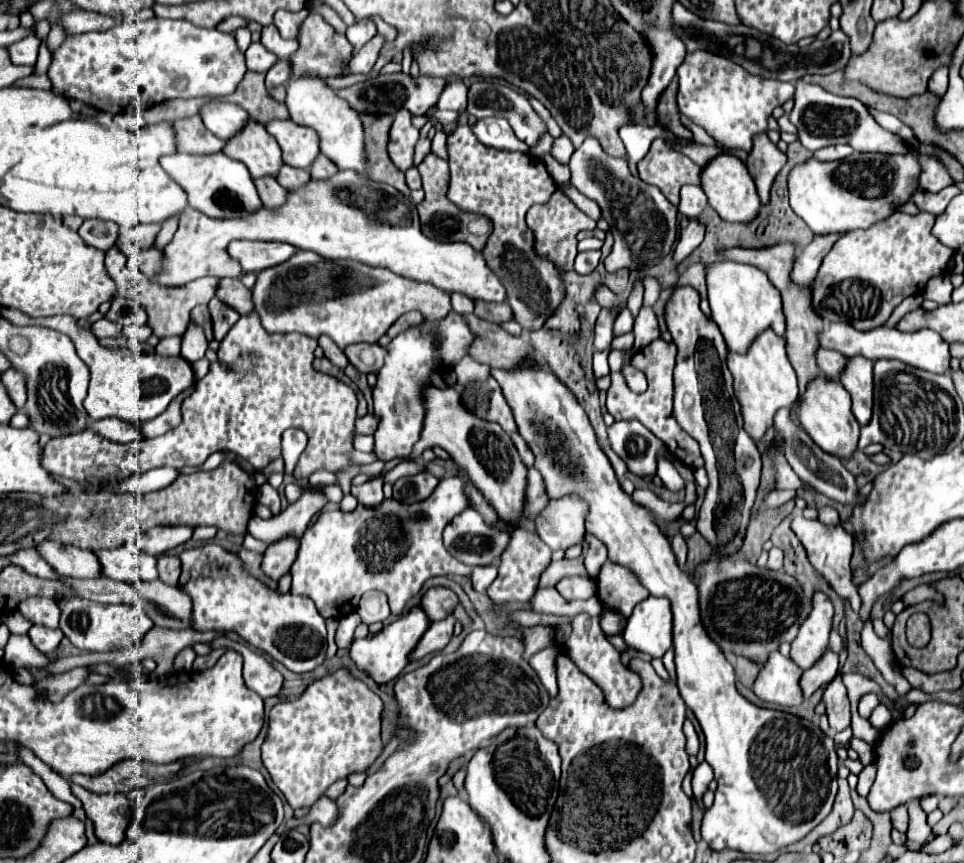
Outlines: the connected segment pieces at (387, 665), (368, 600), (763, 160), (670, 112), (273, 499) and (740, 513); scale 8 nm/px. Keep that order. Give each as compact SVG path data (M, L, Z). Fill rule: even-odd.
M412 608L406 616L400 616L396 622L384 626L378 634L368 634L362 640L354 640L350 646L350 658L358 670L366 672L376 684L386 684L394 680L406 666L408 654L418 644L422 634L428 630L428 618L424 616L422 608Z
M372 590L372 592L366 592L360 600L360 606L358 606L358 612L362 616L362 620L366 624L372 624L372 622L384 622L388 616L390 616L390 606L388 606L388 598L384 592L380 590Z
M756 136L756 144L750 152L750 158L746 162L754 182L756 182L756 188L758 188L758 196L762 200L762 204L768 204L770 202L770 190L772 190L772 184L778 176L778 172L784 168L786 164L786 154L780 152L776 148L776 144L772 144L768 140L768 136Z
M676 75L668 88L660 94L658 104L656 104L656 124L672 130L676 136L684 138L684 140L692 140L692 132L688 128L684 128L684 124L680 124L680 116L678 116L678 108L676 108L676 96L678 91L678 76Z
M268 482L258 488L258 502L270 506L272 508L272 514L280 512L280 496L278 496L276 488L272 488Z
M676 288L672 300L666 306L666 324L678 346L678 358L674 368L674 416L678 424L698 440L710 486L706 490L704 504L700 508L696 528L718 548L716 558L732 554L744 538L750 508L760 486L760 450L756 442L744 430L740 404L734 396L732 374L726 358L728 348L718 324L700 310L700 296L694 288Z

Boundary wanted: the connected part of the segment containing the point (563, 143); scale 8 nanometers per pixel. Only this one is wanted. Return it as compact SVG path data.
M560 136L560 138L556 138L556 142L554 142L554 148L552 148L552 156L554 158L558 158L560 162L568 162L570 160L570 156L572 156L572 152L574 152L574 144L572 144L572 140L568 138L568 136Z

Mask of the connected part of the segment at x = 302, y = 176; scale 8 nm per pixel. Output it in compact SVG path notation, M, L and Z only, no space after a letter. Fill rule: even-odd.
M284 166L280 170L278 182L288 190L288 192L296 192L298 188L302 188L304 184L310 182L310 172L302 170L302 168L292 168L292 166Z

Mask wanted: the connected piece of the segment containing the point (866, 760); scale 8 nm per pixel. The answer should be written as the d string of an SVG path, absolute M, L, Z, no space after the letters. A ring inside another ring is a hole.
M852 736L850 739L850 747L856 750L859 755L859 760L864 766L874 761L875 756L873 752L873 746L867 742Z

